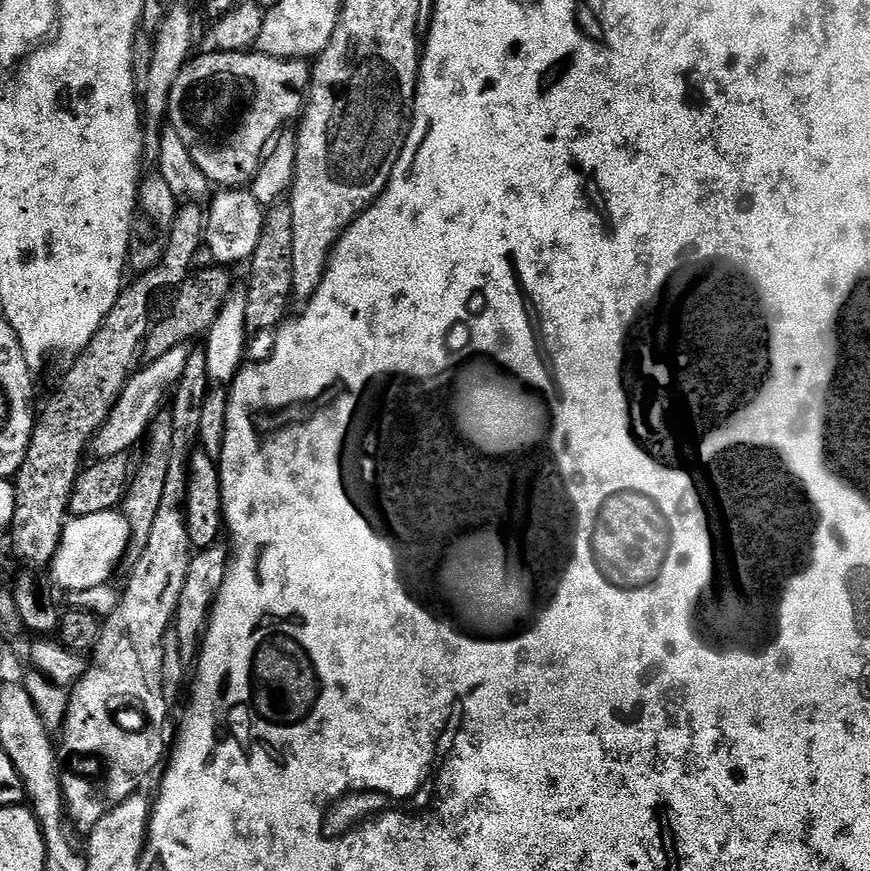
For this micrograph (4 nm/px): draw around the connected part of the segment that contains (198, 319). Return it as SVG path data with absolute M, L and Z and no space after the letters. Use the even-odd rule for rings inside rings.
M211 267L200 271L197 269L195 274L189 274L178 289L180 301L169 310L168 316L162 317L160 321L157 319L151 325L142 349L145 361L162 358L162 354L170 354L170 350L187 345L189 343L187 340L192 340L198 335L201 337L207 333L234 287L234 281L229 273L231 271L227 267Z

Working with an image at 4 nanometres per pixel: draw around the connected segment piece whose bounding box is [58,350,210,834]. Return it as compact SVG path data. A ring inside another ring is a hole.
M204 350L189 351L186 362L186 368L179 378L179 382L173 389L170 400L170 411L172 414L172 425L174 426L174 438L171 444L170 467L167 470L166 485L162 492L161 505L158 508L158 514L155 515L154 527L150 532L150 538L147 540L147 546L144 547L136 557L136 565L132 568L132 573L128 576L128 585L123 586L119 593L120 601L117 604L117 609L109 616L103 617L100 625L100 636L96 640L94 651L90 656L90 663L80 681L73 684L68 692L68 709L65 712L62 731L58 736L58 763L60 765L60 785L64 791L64 807L68 809L68 819L72 821L72 827L77 833L87 834L94 830L94 826L98 825L98 821L110 810L114 810L120 803L138 792L140 783L155 770L156 767L161 767L162 761L166 756L166 748L164 752L164 716L163 712L168 708L168 700L164 697L164 635L169 635L170 625L176 619L176 607L179 604L179 598L184 588L184 582L188 574L190 559L192 557L191 544L189 542L189 532L185 526L184 504L186 490L188 489L188 460L193 451L194 445L197 443L200 434L200 420L202 418L203 404L210 390L210 381L207 374L207 354ZM127 700L136 700L136 704L140 708L145 708L144 716L148 721L144 724L144 729L141 732L127 732L122 725L116 724L116 720L112 717L112 708L116 708L119 704L124 704Z

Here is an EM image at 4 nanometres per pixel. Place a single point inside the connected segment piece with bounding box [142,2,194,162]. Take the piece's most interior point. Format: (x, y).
(173, 40)

